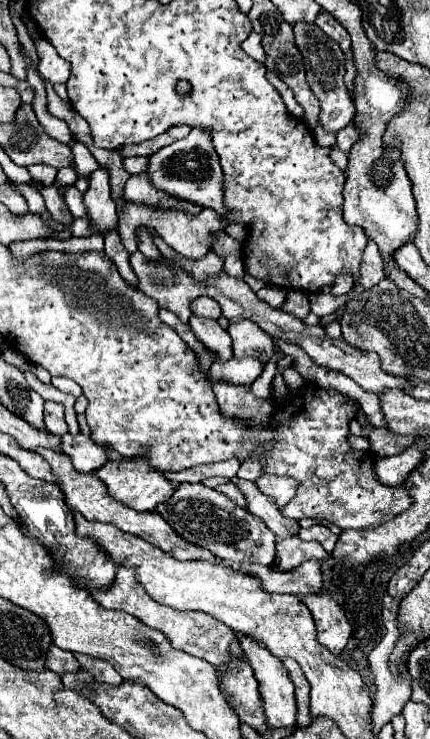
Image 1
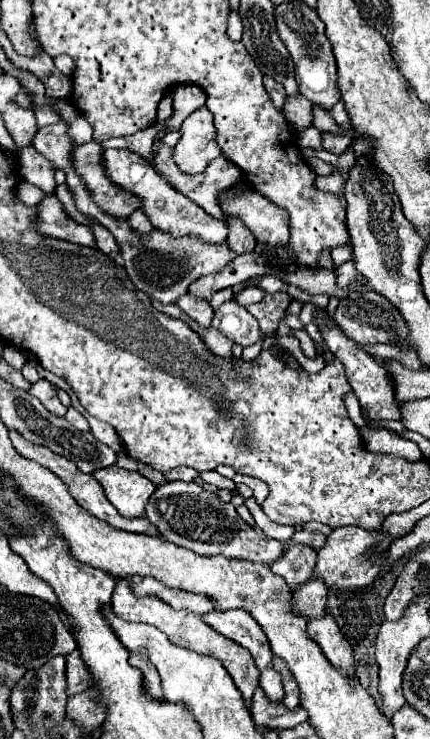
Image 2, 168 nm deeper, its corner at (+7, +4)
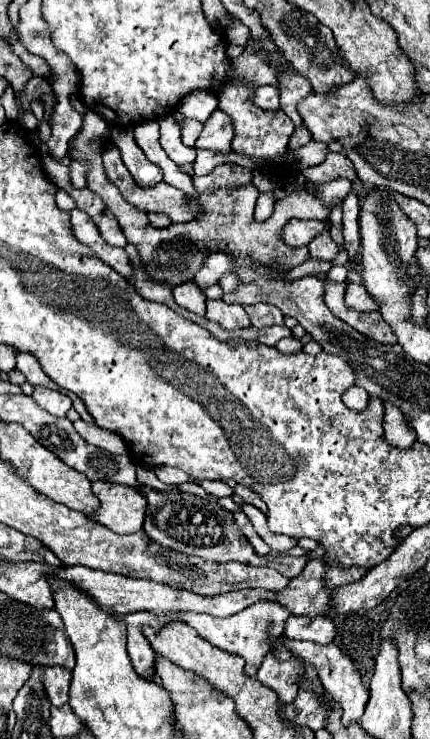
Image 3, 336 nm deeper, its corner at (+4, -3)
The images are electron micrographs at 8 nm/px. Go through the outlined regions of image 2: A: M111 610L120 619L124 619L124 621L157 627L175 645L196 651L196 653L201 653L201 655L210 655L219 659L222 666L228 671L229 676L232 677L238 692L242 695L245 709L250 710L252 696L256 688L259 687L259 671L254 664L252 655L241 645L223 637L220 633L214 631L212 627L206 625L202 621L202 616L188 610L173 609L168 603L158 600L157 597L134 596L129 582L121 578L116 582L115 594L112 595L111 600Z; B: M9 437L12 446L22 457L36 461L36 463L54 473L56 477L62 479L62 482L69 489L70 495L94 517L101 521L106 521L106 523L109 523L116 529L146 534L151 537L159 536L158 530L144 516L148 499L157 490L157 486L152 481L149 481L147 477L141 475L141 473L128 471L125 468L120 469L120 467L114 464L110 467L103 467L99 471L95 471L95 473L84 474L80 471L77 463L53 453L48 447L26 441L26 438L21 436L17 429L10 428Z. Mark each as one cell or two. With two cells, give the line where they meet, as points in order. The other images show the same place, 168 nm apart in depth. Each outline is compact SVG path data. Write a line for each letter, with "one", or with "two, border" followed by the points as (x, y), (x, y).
A: one
B: two, border (92, 474), (101, 486), (107, 500), (121, 515), (130, 518), (143, 516)

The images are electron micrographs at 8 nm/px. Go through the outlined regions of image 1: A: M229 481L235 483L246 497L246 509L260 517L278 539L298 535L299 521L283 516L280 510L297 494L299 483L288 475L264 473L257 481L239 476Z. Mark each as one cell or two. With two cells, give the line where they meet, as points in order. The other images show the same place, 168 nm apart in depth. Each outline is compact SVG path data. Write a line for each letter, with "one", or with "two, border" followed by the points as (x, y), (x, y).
A: two, border (255, 482), (268, 494), (281, 508)

